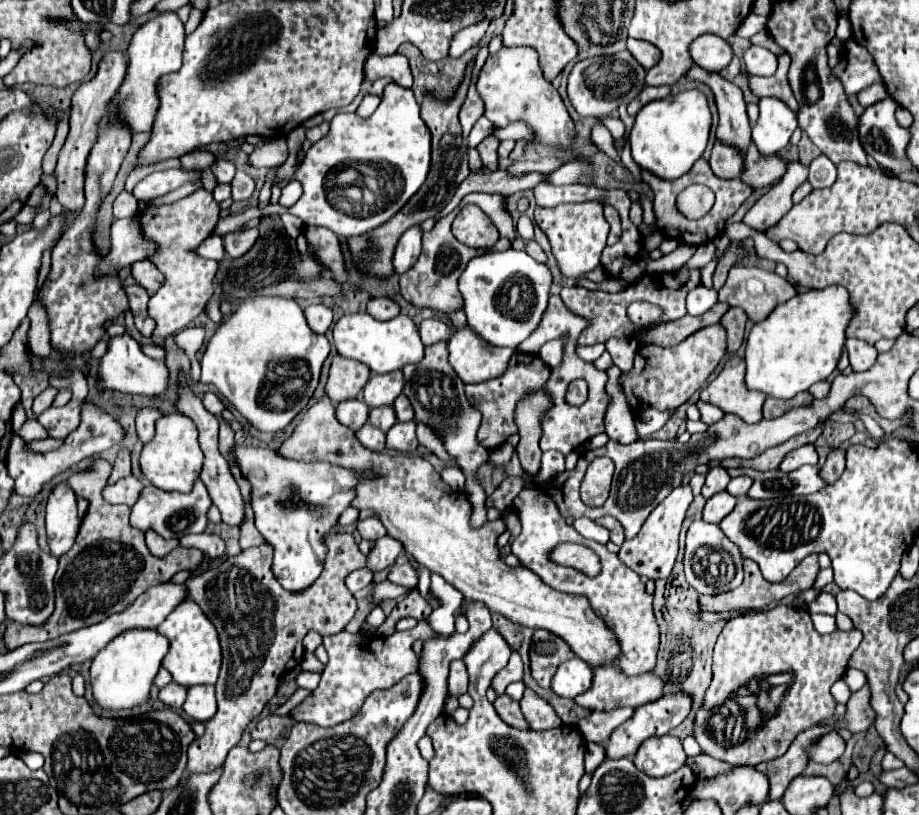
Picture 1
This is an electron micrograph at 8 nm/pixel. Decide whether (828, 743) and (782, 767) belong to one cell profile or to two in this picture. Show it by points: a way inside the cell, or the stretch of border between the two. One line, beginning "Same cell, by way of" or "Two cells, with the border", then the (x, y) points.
Two cells, with the border (809, 762), (806, 755), (806, 749), (820, 735), (826, 734), (831, 730)

